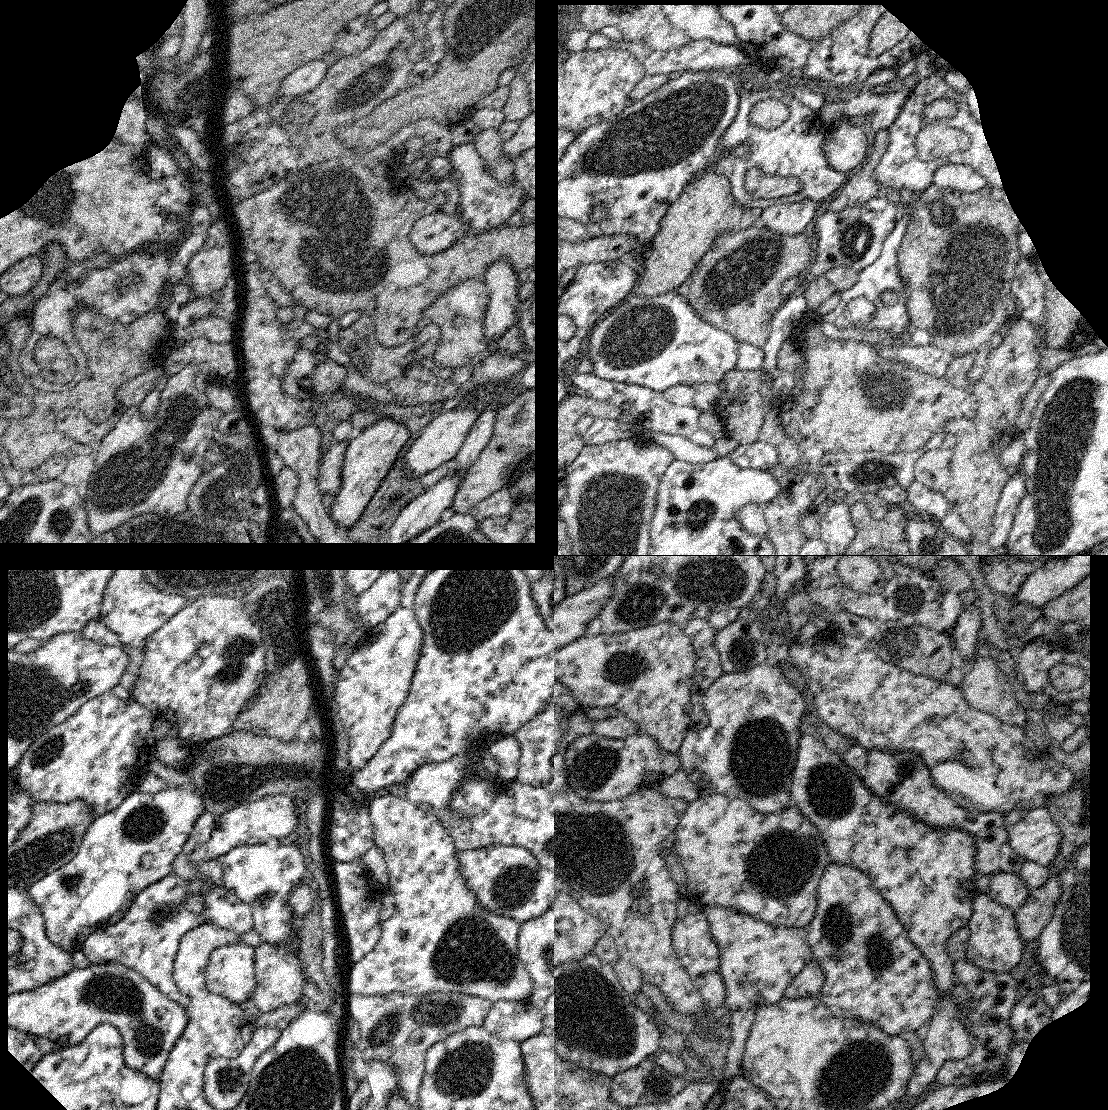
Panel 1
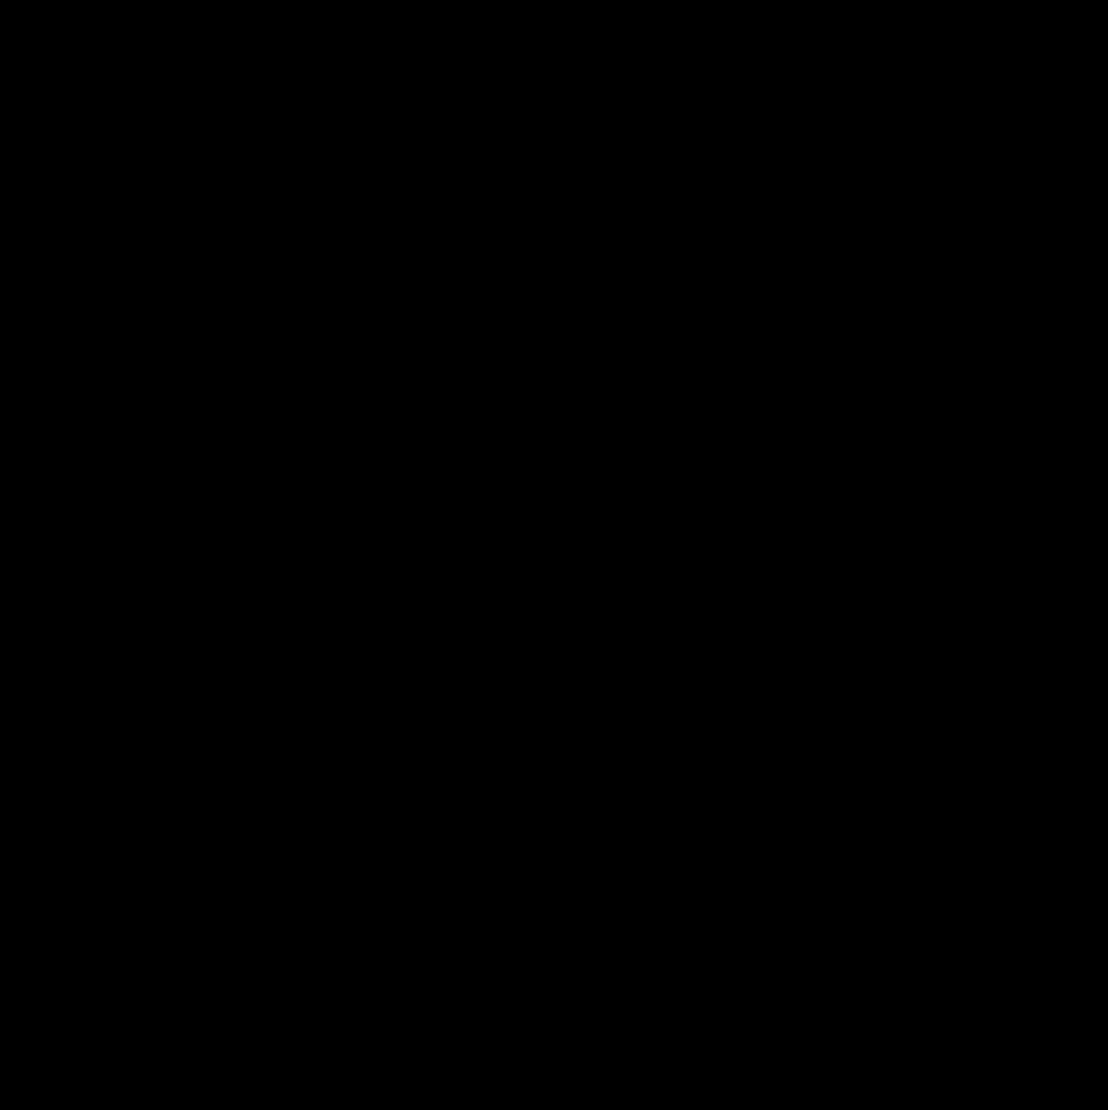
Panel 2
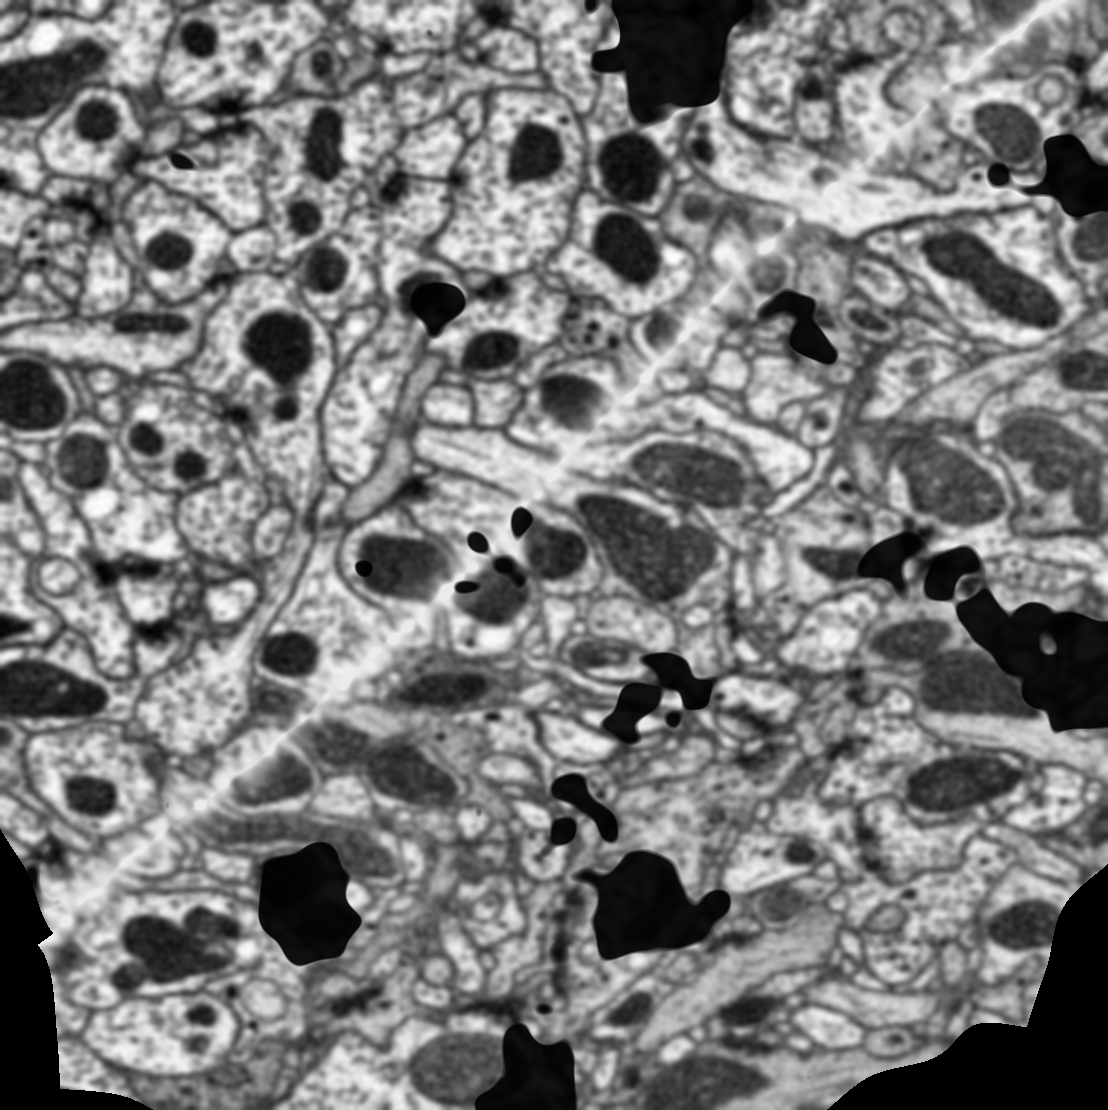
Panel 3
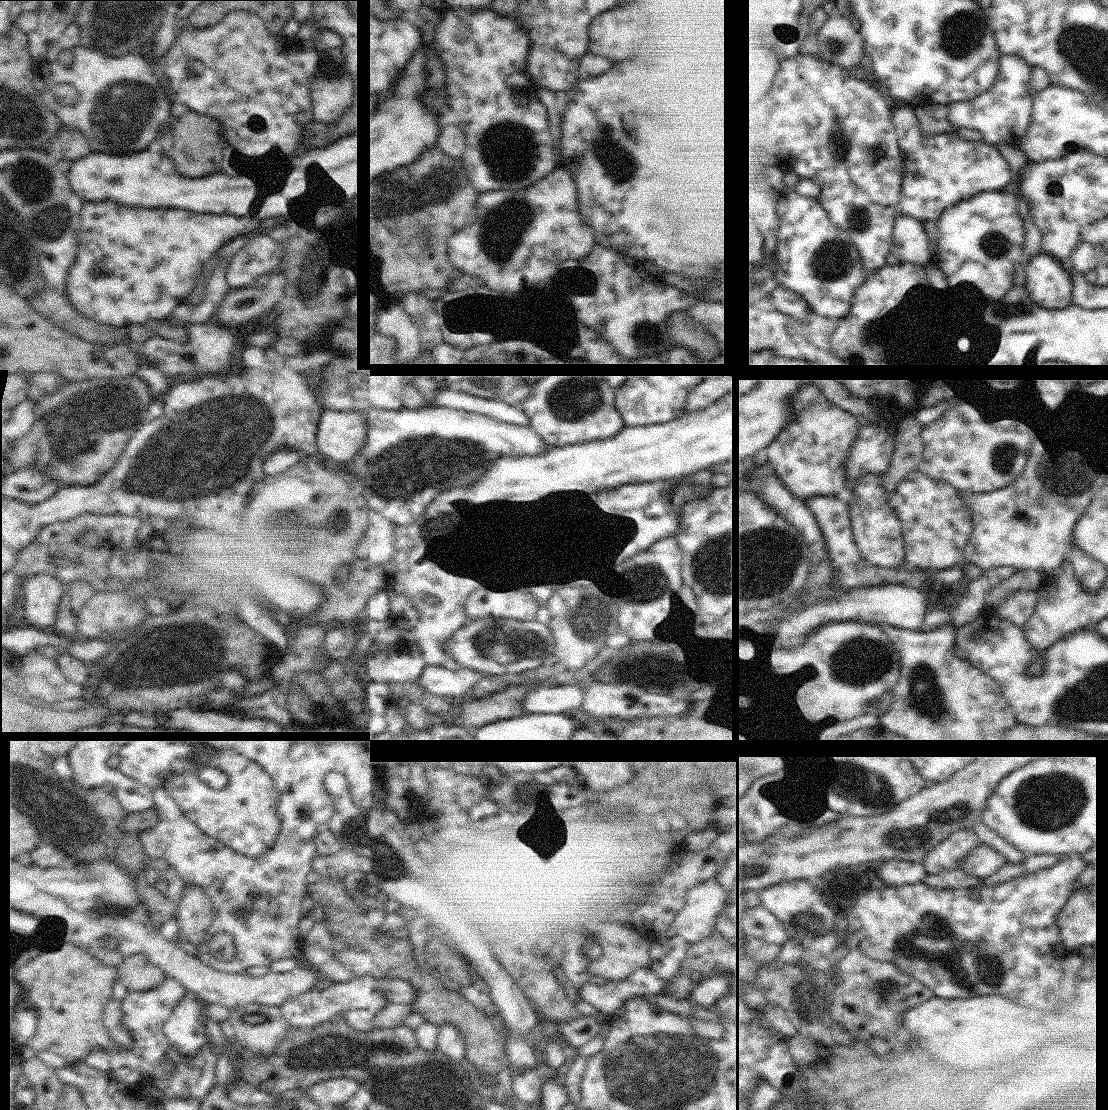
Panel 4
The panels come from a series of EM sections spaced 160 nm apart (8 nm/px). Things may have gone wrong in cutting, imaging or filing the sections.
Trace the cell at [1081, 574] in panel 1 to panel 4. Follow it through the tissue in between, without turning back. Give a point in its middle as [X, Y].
[393, 136]

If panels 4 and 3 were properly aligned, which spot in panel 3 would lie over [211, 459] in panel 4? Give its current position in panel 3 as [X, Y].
[928, 489]

